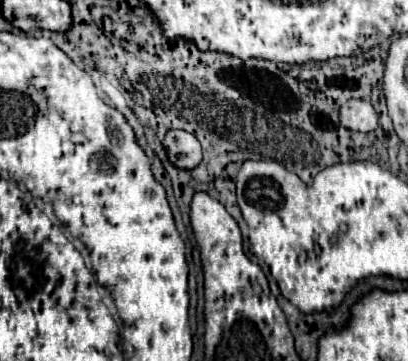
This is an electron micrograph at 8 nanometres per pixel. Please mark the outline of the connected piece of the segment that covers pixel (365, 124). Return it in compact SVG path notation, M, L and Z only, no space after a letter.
M349 100L341 106L341 124L355 132L373 132L379 126L379 116L371 102Z

